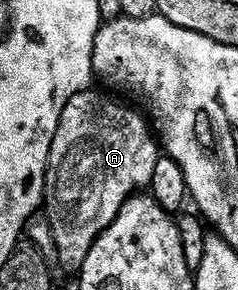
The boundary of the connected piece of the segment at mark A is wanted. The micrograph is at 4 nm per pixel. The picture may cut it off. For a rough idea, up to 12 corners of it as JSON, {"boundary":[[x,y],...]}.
{"boundary":[[74,92],[41,209],[78,269],[161,148],[142,111]]}

